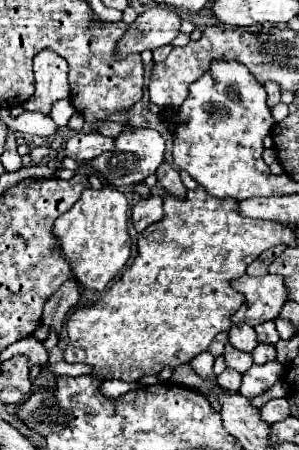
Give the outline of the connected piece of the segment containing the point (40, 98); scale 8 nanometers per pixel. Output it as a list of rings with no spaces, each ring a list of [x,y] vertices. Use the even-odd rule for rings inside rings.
[[[52,51],[38,53],[34,57],[36,91],[22,107],[26,111],[40,111],[48,115],[56,101],[68,99],[70,85],[66,83],[66,71],[68,71],[66,61],[60,55]]]

